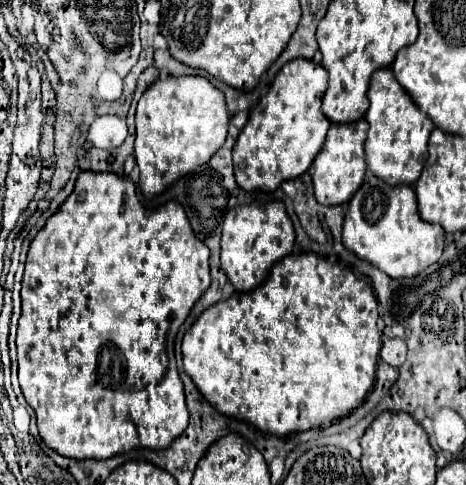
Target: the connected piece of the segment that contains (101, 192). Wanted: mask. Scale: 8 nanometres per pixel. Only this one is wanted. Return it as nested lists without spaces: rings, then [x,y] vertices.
[[[81,172],[71,196],[61,204],[61,208],[47,220],[45,228],[35,236],[31,242],[25,274],[23,274],[23,288],[21,288],[21,316],[17,328],[17,358],[19,358],[19,384],[27,404],[37,414],[37,430],[41,440],[53,448],[55,452],[63,454],[65,458],[75,460],[107,460],[115,454],[127,452],[131,448],[143,446],[151,450],[169,448],[169,444],[179,438],[185,428],[189,426],[189,410],[183,396],[183,382],[179,378],[175,366],[175,336],[181,324],[187,320],[193,304],[201,298],[201,294],[211,286],[209,276],[209,252],[203,242],[193,234],[191,224],[183,212],[179,202],[167,202],[155,210],[143,208],[137,200],[135,184],[127,176],[115,176],[109,172]]]

